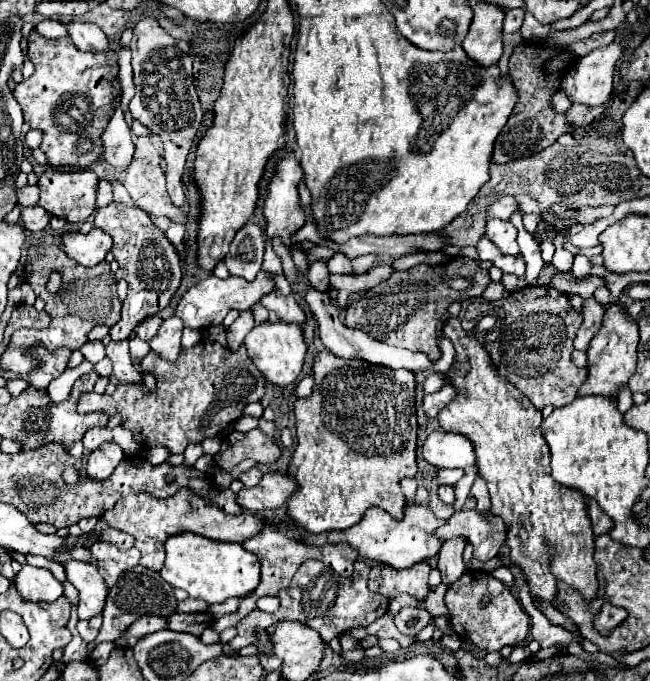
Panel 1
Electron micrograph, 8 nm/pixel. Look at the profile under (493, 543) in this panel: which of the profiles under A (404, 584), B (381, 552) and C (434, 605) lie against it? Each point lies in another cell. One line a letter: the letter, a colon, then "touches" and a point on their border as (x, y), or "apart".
A: apart
B: touches (437, 529)
C: apart

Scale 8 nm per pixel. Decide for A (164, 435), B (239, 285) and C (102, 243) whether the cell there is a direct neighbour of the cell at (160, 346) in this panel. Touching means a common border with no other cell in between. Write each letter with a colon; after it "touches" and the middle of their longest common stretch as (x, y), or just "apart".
A: touches (166, 358)
B: touches (181, 320)
C: apart

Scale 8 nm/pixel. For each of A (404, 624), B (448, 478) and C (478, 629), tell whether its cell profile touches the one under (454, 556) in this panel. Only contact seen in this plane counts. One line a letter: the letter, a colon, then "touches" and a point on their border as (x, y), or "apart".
A: apart
B: apart
C: touches (458, 578)

